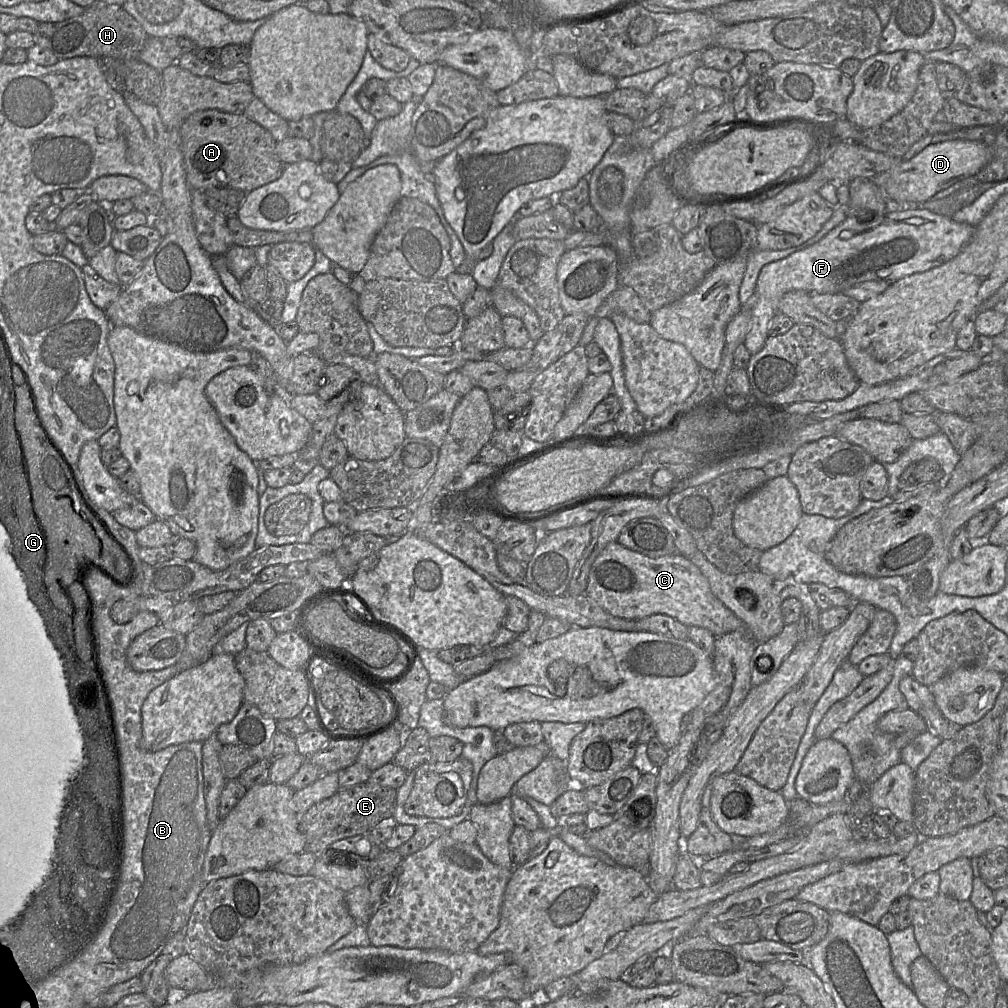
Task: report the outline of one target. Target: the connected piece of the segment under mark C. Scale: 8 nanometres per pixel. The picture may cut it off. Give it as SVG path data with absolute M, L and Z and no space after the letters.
M617 541L611 542L591 567L585 595L611 615L628 620L665 614L687 627L706 628L716 637L746 628L743 621L713 594L700 569L679 553L649 557Z

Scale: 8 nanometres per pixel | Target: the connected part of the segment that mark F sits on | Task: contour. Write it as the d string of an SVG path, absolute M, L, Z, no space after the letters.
M926 208L891 211L869 222L849 215L820 241L762 267L751 303L752 324L744 341L746 348L751 355L763 348L769 337L769 324L779 312L778 304L785 293L802 290L809 294L836 294L866 281L895 282L951 260L971 241L975 229Z

